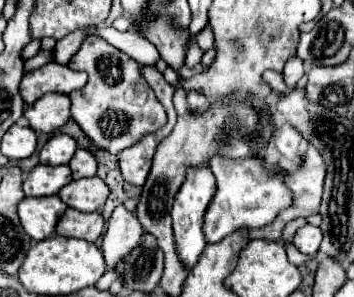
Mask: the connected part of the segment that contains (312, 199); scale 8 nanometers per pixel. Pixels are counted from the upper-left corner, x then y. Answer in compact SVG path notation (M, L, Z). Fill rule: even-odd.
M309 145L305 151L303 167L299 167L297 173L287 175L287 187L291 187L291 191L295 191L295 207L289 207L287 211L283 211L283 215L279 215L279 219L275 219L275 223L271 223L271 227L251 229L249 237L277 241L277 239L281 239L281 229L287 221L319 213L325 171L327 171L327 167L323 163L323 157L319 155L319 151L315 151L315 147Z

